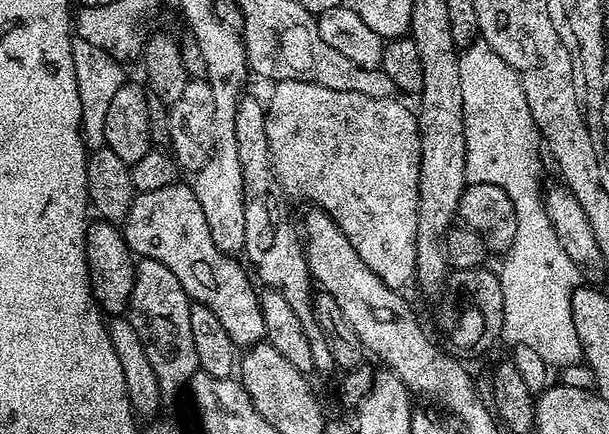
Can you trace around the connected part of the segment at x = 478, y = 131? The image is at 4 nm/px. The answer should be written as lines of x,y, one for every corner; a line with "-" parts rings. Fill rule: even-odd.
478,40
472,46
469,46
467,50
463,51
460,54
460,63
458,64
458,72
460,73
460,79
462,80
462,108
464,109
464,139
466,140
466,156
464,157
464,177
465,179
471,180
472,182
489,182
490,184
494,184
498,188
502,188
506,192
506,196
510,196
510,200
514,204
514,212
516,213
516,231
514,232
514,244
508,249
507,254
503,255
502,262
504,262
504,267
499,267
498,273
500,275
500,283
502,284
502,304
504,305
504,329
502,331
503,341
508,341
508,344
512,346
516,345
525,345
527,347
531,347
531,350
538,352
539,356
542,356
542,360
544,360
549,367
552,368
561,368
563,366
574,365
579,363
582,358
582,351
580,349
580,341
578,340
578,336
574,332
574,324
572,323
572,291
574,289
573,283
568,283
568,268
570,268
569,258
564,251
562,244
554,228
552,227
552,221
548,219
548,208
545,202
545,199
542,197
542,190
540,194
540,150
542,146
542,139
540,136
540,131
537,130
536,125
534,124
534,116
530,112
530,104
526,104
526,92
522,88
522,84
520,83
520,76
516,73
514,68
510,68
510,64
506,64
506,60
502,60
502,56
498,56
498,52
494,52
489,48
483,40

